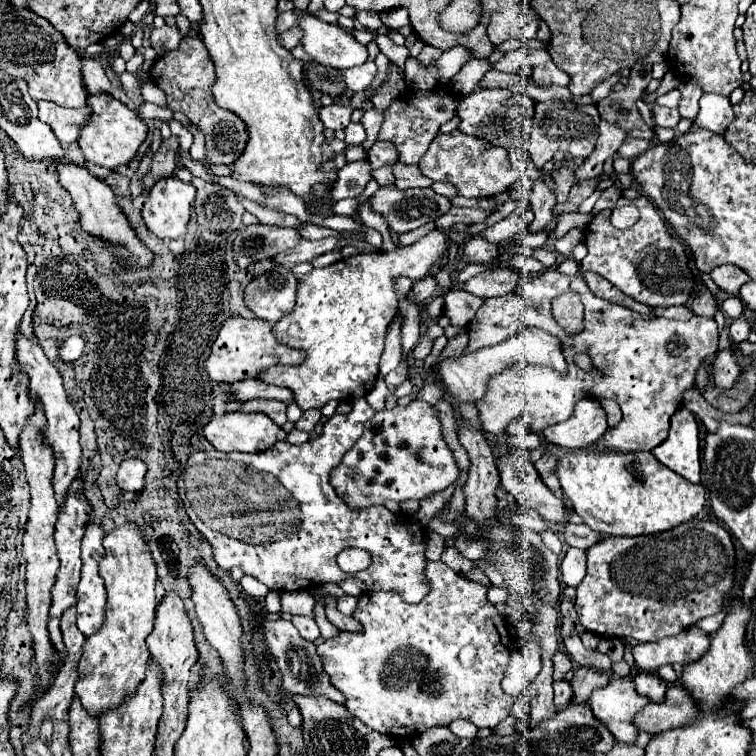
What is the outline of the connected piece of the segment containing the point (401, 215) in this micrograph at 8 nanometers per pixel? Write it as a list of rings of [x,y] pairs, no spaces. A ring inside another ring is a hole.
[[[395,185],[379,187],[375,195],[369,197],[369,205],[375,213],[385,217],[393,233],[407,233],[417,229],[451,209],[447,197],[437,195],[429,189],[397,189]]]

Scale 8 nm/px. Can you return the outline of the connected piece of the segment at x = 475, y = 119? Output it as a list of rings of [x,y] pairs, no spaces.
[[[477,89],[469,93],[467,97],[463,97],[457,107],[457,115],[461,117],[459,131],[473,135],[473,137],[481,137],[489,141],[491,145],[507,149],[511,163],[537,183],[539,171],[533,165],[529,153],[523,149],[527,141],[527,131],[533,123],[533,113],[535,113],[535,101],[509,89]]]

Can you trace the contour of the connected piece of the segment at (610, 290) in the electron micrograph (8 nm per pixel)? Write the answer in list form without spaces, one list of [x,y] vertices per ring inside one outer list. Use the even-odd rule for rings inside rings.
[[[585,273],[585,281],[587,281],[589,289],[601,299],[607,299],[611,303],[619,303],[619,305],[623,305],[623,307],[627,307],[631,311],[637,311],[637,313],[641,313],[645,317],[655,315],[655,313],[651,313],[651,307],[639,305],[639,303],[631,301],[631,297],[623,297],[623,293],[619,293],[619,289],[615,289],[615,285],[611,285],[609,281],[603,281],[603,277],[599,277],[595,273]]]

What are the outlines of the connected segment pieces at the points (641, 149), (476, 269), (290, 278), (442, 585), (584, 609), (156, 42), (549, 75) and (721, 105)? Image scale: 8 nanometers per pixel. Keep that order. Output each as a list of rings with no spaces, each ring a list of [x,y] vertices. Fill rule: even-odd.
[[[627,137],[625,143],[619,147],[619,155],[625,159],[635,159],[637,155],[645,153],[649,149],[651,141],[647,139],[635,139],[635,137]]]
[[[468,264],[453,281],[453,285],[461,284],[466,282],[471,277],[483,272],[486,270],[486,267],[481,264]]]
[[[273,265],[271,271],[253,277],[245,287],[245,305],[269,323],[277,323],[291,313],[299,281],[285,265]]]
[[[435,561],[435,563],[427,565],[427,579],[431,583],[431,593],[421,603],[417,603],[417,605],[405,603],[401,599],[401,595],[395,593],[395,591],[387,591],[387,593],[379,591],[379,593],[365,593],[365,595],[361,595],[359,597],[359,605],[357,605],[353,615],[357,617],[357,621],[361,621],[363,633],[361,635],[339,633],[335,639],[329,639],[323,645],[319,645],[317,653],[323,659],[323,669],[331,675],[331,683],[345,695],[345,699],[347,699],[345,707],[355,717],[359,717],[367,727],[371,727],[371,729],[375,729],[379,733],[385,733],[385,735],[391,735],[391,737],[411,737],[411,735],[419,735],[419,733],[423,733],[423,731],[427,731],[427,729],[431,729],[435,725],[449,725],[455,719],[471,721],[475,727],[489,727],[489,729],[493,729],[495,725],[499,725],[509,715],[509,709],[515,703],[515,697],[507,695],[503,691],[503,687],[501,687],[503,671],[505,671],[507,661],[509,661],[509,631],[507,631],[505,617],[495,609],[493,603],[489,603],[487,587],[485,585],[475,583],[475,581],[467,579],[465,575],[455,573],[443,561]]]
[[[695,517],[663,533],[639,537],[603,537],[587,549],[587,575],[577,587],[577,615],[581,625],[611,639],[633,637],[637,641],[659,641],[681,633],[707,615],[723,611],[737,585],[737,559],[731,533],[713,517]]]
[[[161,27],[161,29],[153,29],[151,31],[151,47],[157,51],[159,57],[163,57],[163,53],[175,51],[179,47],[181,35],[177,31],[177,27]]]
[[[545,63],[545,65],[533,67],[533,79],[537,85],[559,85],[559,87],[569,85],[567,73],[557,69],[555,63]]]
[[[705,93],[699,101],[699,107],[701,107],[701,111],[699,111],[695,123],[717,135],[723,135],[727,131],[727,125],[731,125],[731,121],[735,121],[735,113],[733,113],[729,97]]]

